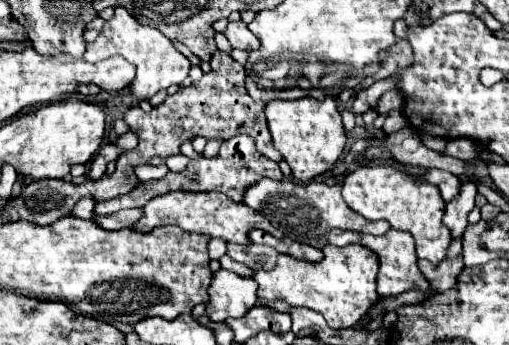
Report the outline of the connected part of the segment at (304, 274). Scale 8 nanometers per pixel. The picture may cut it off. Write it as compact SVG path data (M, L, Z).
M326 245L324 259L318 263L302 263L300 259L290 259L278 255L278 263L272 271L258 271L254 279L258 281L258 297L276 301L282 299L288 305L306 307L324 315L332 329L350 329L368 317L368 311L378 303L376 275L378 275L378 255L364 245L334 247Z

